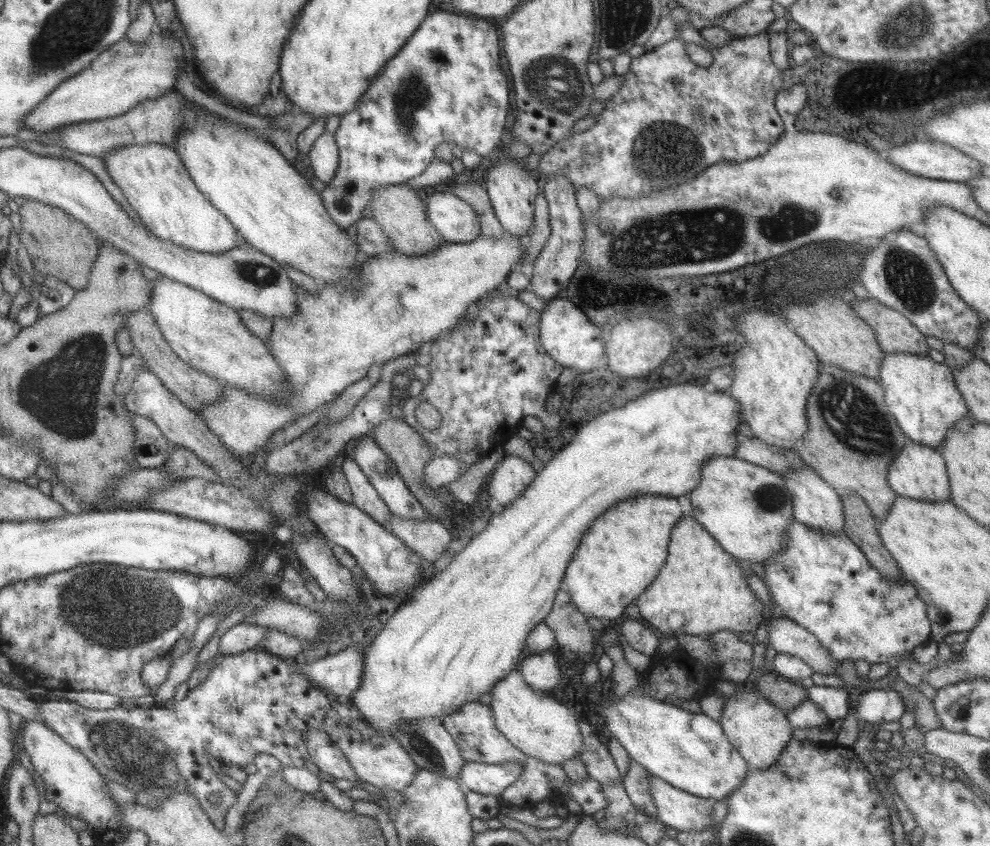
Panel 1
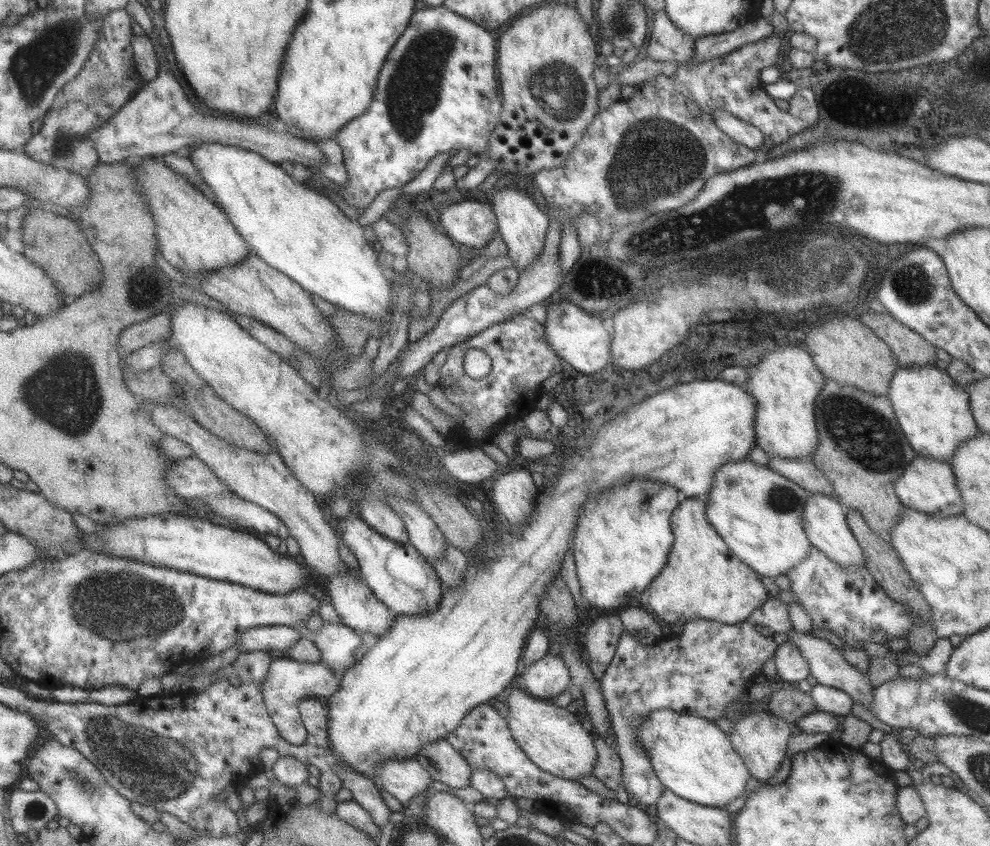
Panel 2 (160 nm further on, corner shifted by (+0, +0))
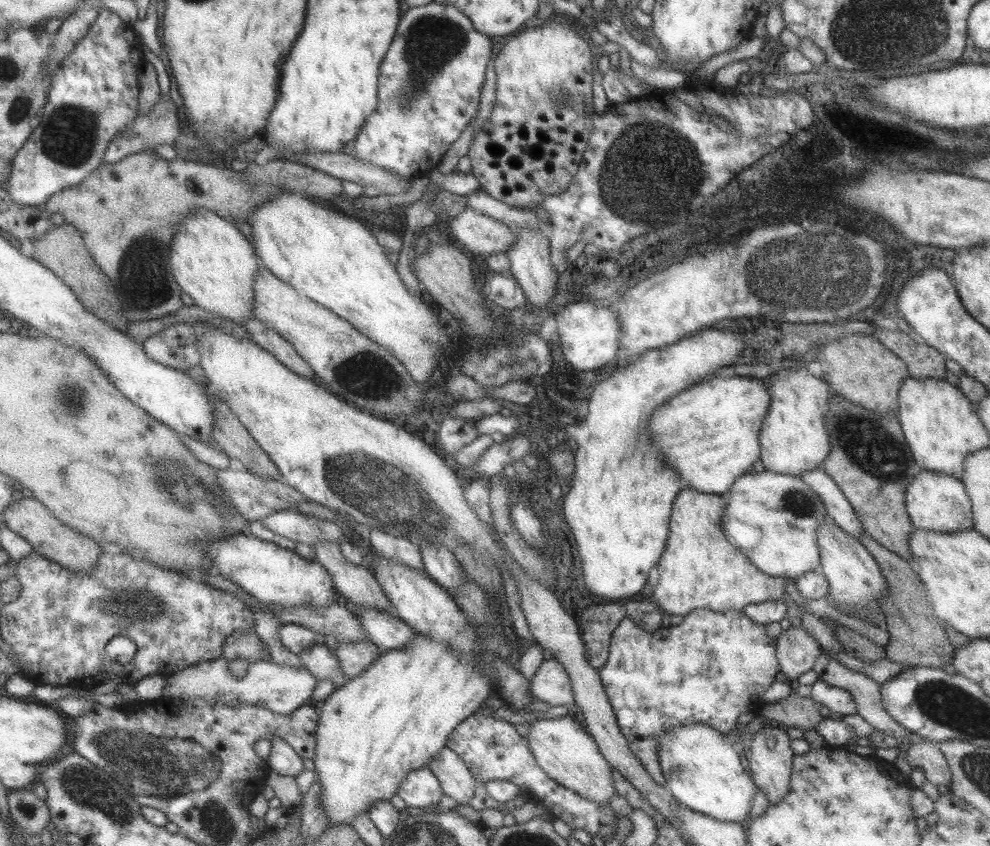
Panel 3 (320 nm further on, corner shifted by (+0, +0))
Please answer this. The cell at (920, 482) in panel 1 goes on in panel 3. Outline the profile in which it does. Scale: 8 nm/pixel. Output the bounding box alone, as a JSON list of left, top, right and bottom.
[906,470,973,532]

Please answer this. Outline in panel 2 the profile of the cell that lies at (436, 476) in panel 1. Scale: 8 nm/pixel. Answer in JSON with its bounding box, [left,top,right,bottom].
[443,448,501,482]

